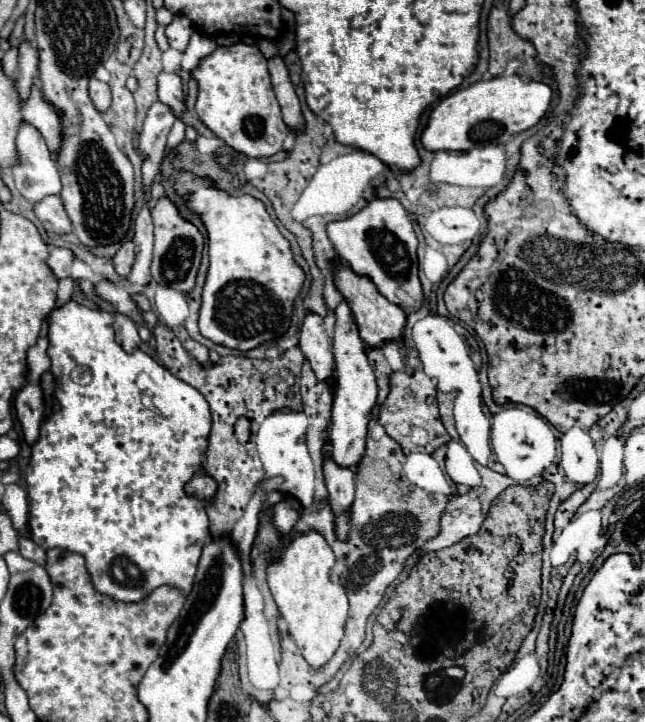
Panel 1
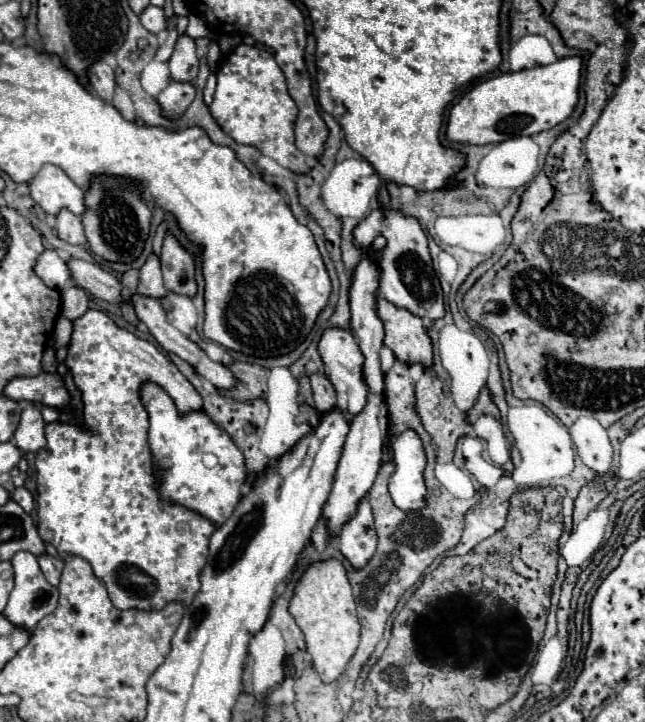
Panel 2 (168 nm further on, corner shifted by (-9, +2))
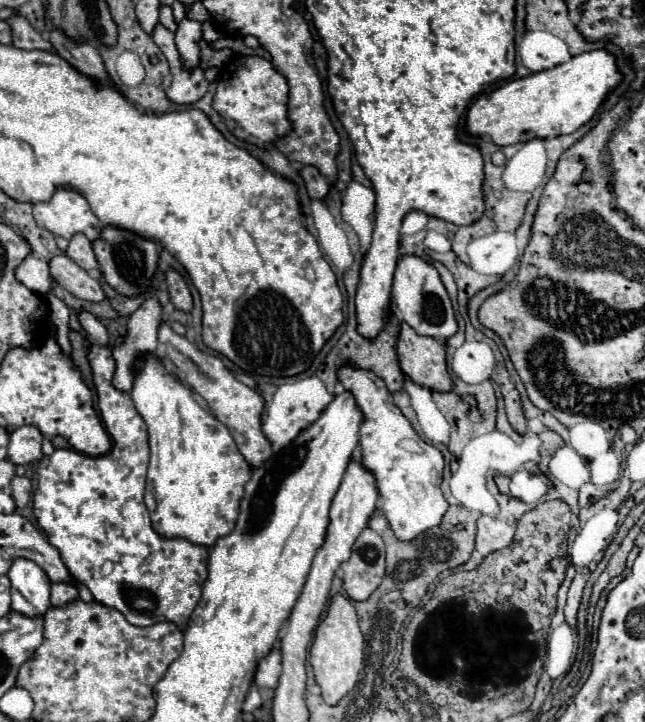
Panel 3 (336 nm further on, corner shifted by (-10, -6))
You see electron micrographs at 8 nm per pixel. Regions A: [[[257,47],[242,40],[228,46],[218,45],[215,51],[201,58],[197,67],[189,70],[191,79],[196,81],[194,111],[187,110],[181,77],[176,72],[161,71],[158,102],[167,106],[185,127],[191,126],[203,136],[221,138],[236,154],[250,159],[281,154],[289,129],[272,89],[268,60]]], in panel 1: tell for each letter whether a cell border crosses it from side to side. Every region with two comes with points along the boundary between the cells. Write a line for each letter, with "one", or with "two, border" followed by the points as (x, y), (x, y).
A: two, border (194, 111), (195, 115), (216, 135)

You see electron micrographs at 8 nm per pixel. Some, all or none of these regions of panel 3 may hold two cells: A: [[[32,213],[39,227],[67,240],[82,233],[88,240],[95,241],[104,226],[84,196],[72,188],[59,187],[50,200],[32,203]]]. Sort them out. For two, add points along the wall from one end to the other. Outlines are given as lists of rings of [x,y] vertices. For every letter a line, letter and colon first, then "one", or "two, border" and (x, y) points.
A: one

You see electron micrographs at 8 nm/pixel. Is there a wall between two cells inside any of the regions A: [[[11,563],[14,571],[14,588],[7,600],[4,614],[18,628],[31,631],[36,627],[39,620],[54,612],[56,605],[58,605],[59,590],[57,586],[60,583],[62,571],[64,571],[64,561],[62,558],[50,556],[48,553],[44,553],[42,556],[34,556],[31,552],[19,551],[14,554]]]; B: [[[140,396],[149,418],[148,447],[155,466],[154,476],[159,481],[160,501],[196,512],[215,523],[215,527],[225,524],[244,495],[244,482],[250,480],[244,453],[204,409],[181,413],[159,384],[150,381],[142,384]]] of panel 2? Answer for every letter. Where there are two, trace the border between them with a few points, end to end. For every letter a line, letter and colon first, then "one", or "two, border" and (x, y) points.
A: two, border (37, 556), (37, 564), (42, 575), (56, 587)
B: one

